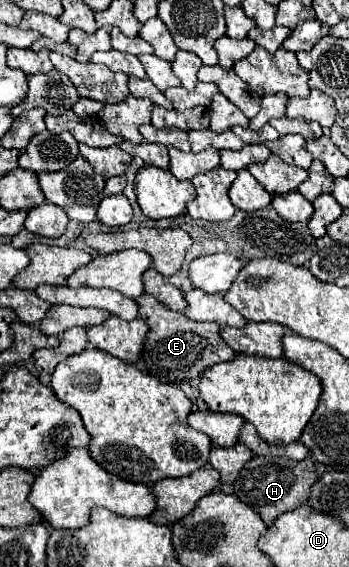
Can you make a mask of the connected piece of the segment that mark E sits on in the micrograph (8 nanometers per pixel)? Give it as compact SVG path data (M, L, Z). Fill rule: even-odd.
M144 293L136 299L140 305L140 317L150 325L148 341L144 347L142 363L146 365L146 371L154 377L160 377L162 381L180 385L182 381L194 381L202 375L202 371L214 363L230 361L236 357L234 349L226 345L226 341L220 337L220 325L214 321L198 323L188 319L184 313L174 311L160 303L156 297Z

